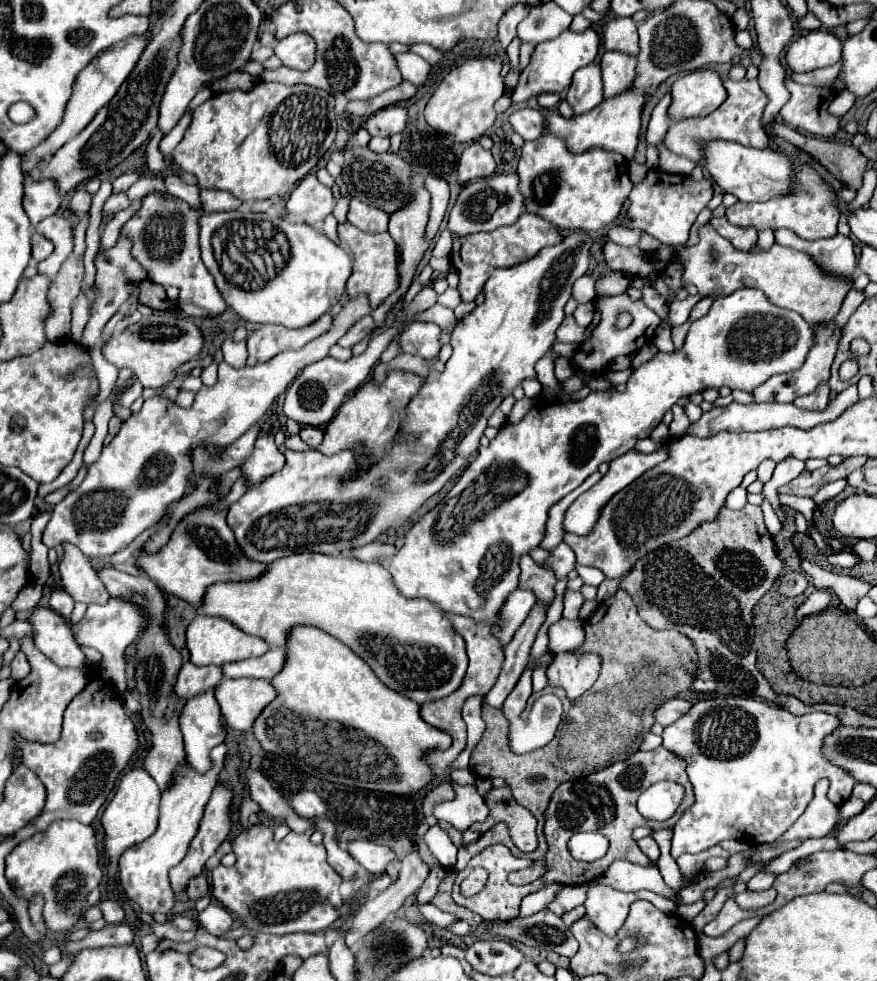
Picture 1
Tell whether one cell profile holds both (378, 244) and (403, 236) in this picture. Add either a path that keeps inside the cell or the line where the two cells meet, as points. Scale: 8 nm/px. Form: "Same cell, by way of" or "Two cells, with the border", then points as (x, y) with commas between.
Two cells, with the border (386, 298), (394, 294), (400, 283), (400, 273), (398, 272), (400, 253), (398, 252), (396, 242), (392, 239), (390, 233), (387, 232)

